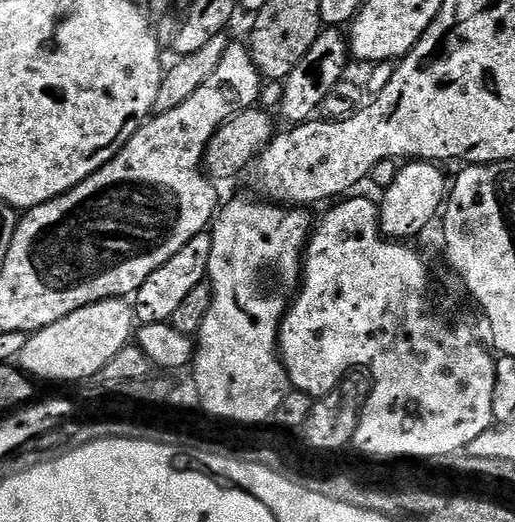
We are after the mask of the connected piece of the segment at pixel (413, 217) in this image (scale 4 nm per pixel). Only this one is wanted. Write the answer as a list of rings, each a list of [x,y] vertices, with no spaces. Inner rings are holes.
[[[411,159],[398,170],[393,183],[382,190],[383,201],[378,202],[379,225],[383,236],[388,239],[411,239],[423,233],[431,225],[431,220],[440,216],[449,193],[449,177],[442,173],[438,164]]]

